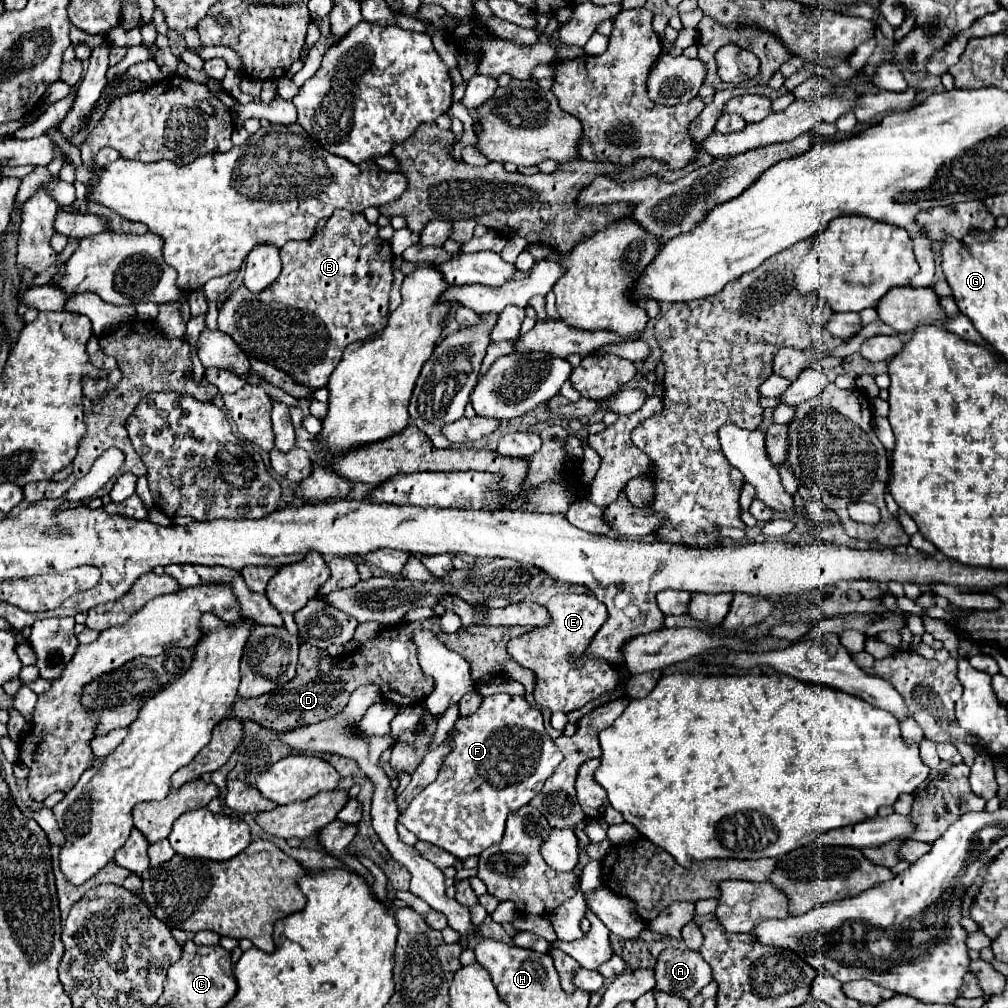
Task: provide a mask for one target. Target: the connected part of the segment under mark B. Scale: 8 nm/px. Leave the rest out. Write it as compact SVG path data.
M336 209L322 229L310 239L288 241L280 249L282 273L264 293L252 293L238 287L222 303L218 315L218 329L230 335L236 345L260 361L268 361L284 369L298 383L320 389L328 383L332 369L340 363L346 345L366 339L382 331L390 315L390 289L392 289L392 245L378 237L378 227L368 223L364 213Z

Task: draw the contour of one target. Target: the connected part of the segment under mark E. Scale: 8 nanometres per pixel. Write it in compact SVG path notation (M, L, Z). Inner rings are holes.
M568 593L566 599L558 603L558 595L554 595L546 609L552 615L552 625L548 627L536 627L530 633L524 633L520 637L514 637L508 643L508 655L522 667L532 669L536 673L536 689L534 699L540 707L550 709L552 713L572 713L580 707L584 707L588 701L596 699L602 693L614 691L618 687L618 667L610 665L606 661L584 661L582 669L572 669L568 663L568 655L582 655L600 629L600 625L606 621L606 609L596 597L590 593Z

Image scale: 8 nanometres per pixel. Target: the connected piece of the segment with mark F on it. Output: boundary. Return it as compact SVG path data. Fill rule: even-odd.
M514 695L484 697L480 709L470 717L460 717L448 735L452 749L444 757L436 781L414 797L414 801L400 813L398 821L420 841L428 841L464 861L476 853L482 853L486 847L500 843L508 813L528 805L530 799L542 791L546 779L552 777L554 769L560 765L562 753L548 737L542 713L524 697Z

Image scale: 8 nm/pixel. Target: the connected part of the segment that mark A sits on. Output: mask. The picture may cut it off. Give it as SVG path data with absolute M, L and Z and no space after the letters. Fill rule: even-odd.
M664 949L656 963L656 987L664 993L692 999L700 987L712 981L710 965L700 957L698 951Z

